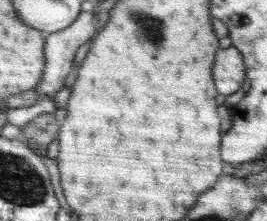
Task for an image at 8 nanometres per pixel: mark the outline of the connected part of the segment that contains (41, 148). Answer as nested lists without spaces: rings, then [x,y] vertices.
[[[43,113],[22,127],[21,138],[28,148],[43,157],[47,154],[49,144],[59,138],[60,128],[60,122],[55,119],[54,113]]]

